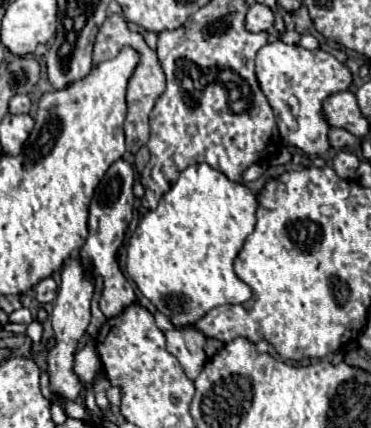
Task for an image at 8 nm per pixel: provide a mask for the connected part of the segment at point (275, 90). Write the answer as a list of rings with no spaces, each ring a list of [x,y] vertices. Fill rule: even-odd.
[[[282,41],[266,43],[256,55],[256,77],[274,111],[280,137],[286,147],[296,147],[306,155],[324,155],[330,149],[326,119],[322,117],[322,101],[336,91],[346,91],[352,83],[352,75],[336,57],[316,49],[308,51],[300,45],[286,45]],[[298,99],[298,113],[294,115],[292,101]]]

